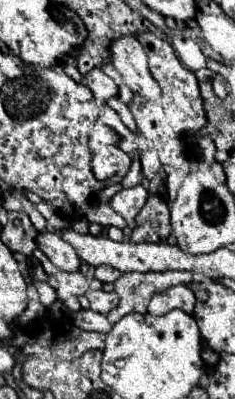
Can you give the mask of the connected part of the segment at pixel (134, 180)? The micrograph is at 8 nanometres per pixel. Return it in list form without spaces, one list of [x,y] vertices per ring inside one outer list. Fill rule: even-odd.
[[[134,159],[134,161],[132,161],[132,169],[129,170],[129,172],[121,181],[122,187],[128,188],[128,187],[134,187],[134,185],[140,185],[141,175],[142,175],[142,168],[140,159]]]

